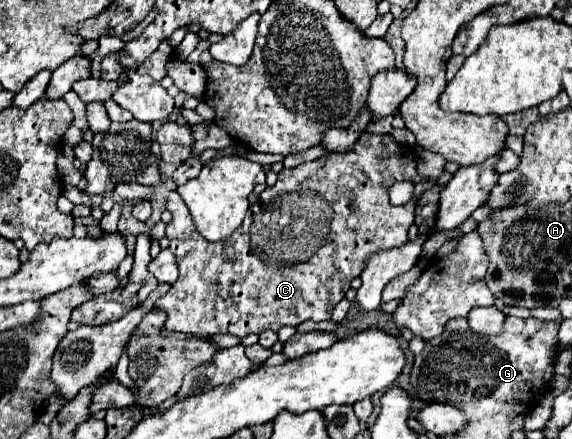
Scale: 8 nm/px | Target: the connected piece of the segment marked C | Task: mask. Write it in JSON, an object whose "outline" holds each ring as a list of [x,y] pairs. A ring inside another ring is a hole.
{"outline":[[[362,132],[356,144],[346,152],[324,154],[314,162],[304,162],[298,168],[282,168],[278,172],[278,182],[270,186],[270,194],[266,194],[266,202],[270,198],[294,198],[302,210],[306,206],[330,206],[330,226],[326,226],[326,242],[318,242],[318,250],[314,250],[314,258],[310,262],[298,262],[298,266],[266,266],[254,250],[250,250],[250,226],[240,226],[230,238],[222,242],[206,242],[196,230],[190,212],[178,192],[170,192],[166,198],[166,208],[172,212],[172,220],[166,226],[166,236],[170,238],[170,250],[176,254],[176,262],[180,268],[178,280],[170,286],[170,290],[156,302],[158,308],[164,308],[168,314],[166,326],[162,330],[164,336],[172,332],[182,332],[196,338],[206,338],[218,332],[226,332],[238,338],[248,334],[260,334],[262,330],[278,332],[282,326],[298,326],[306,320],[322,322],[328,320],[332,308],[344,298],[350,288],[350,282],[360,276],[364,268],[364,260],[384,248],[402,246],[408,240],[408,228],[414,222],[414,206],[416,200],[426,192],[434,182],[424,182],[416,172],[416,158],[410,146],[398,144],[390,134],[370,134]],[[410,180],[416,190],[410,202],[402,206],[392,206],[388,198],[388,188],[394,182]]]}

